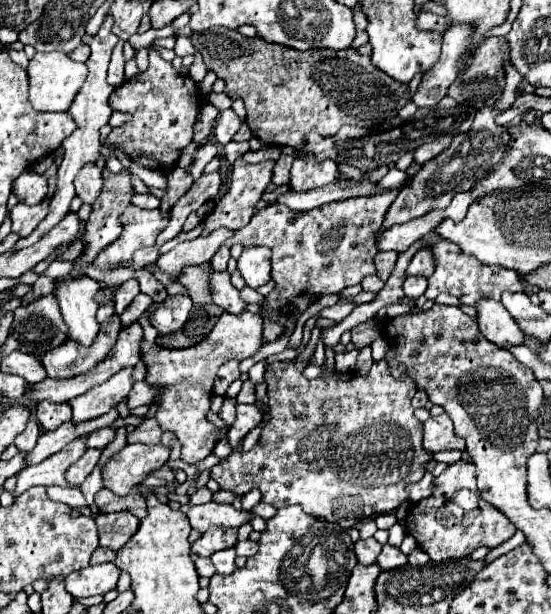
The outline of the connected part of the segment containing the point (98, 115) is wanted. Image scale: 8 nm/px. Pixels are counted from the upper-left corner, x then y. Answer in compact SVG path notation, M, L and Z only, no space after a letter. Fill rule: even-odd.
M104 20L104 24L100 26L98 34L94 36L94 42L90 44L92 48L92 56L88 58L86 66L88 66L88 78L84 82L84 86L80 88L80 92L76 94L76 98L72 100L72 110L68 110L76 122L76 130L64 140L62 148L64 148L64 160L60 162L60 168L58 168L58 188L52 196L52 202L50 202L50 214L46 216L46 220L42 220L38 224L38 228L28 236L28 238L22 238L16 248L24 248L24 246L32 246L34 242L38 242L42 238L42 234L46 234L52 226L56 226L70 210L70 202L72 198L76 196L76 190L74 190L74 176L80 172L80 168L88 162L96 162L96 158L100 156L100 128L108 124L110 120L110 114L112 114L112 108L108 106L108 96L110 92L114 90L108 82L106 82L106 72L108 72L108 62L110 62L110 56L112 56L112 50L114 46L118 44L118 38L112 34L112 24L114 20Z

